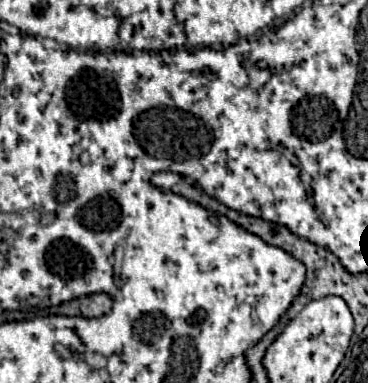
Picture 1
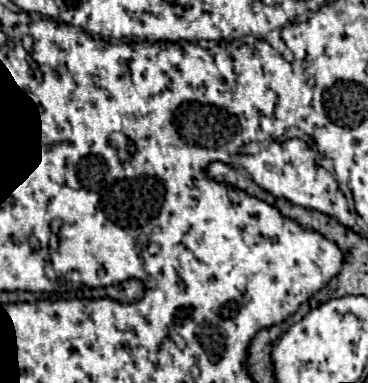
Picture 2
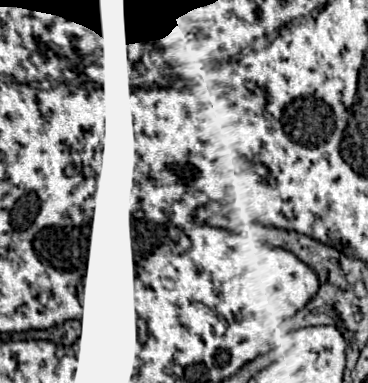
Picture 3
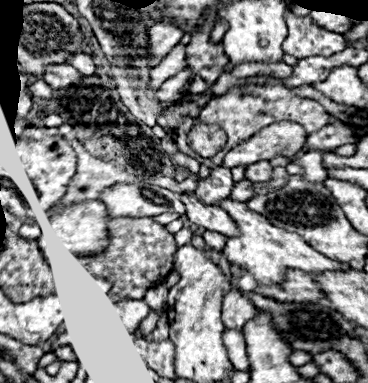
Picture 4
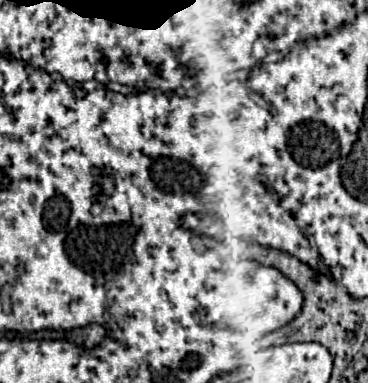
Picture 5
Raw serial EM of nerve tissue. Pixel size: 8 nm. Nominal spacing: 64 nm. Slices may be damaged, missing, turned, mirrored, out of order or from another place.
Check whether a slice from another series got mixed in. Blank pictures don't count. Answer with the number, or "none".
4

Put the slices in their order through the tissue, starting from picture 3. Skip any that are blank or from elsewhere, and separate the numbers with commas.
3, 5, 2, 1

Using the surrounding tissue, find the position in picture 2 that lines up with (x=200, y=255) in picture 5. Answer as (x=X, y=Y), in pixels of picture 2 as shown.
(x=235, y=203)

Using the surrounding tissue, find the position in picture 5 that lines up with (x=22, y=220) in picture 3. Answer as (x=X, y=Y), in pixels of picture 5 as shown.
(x=55, y=217)

